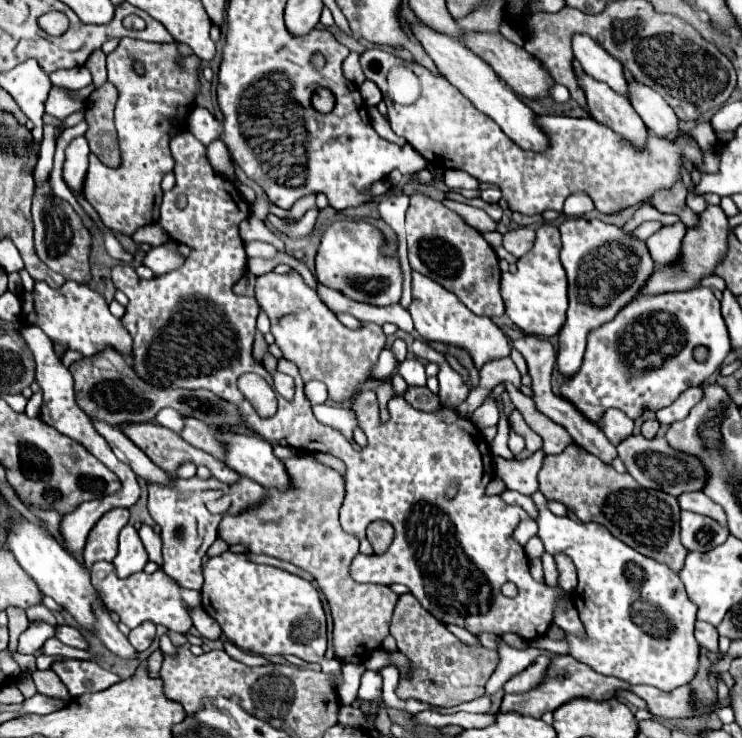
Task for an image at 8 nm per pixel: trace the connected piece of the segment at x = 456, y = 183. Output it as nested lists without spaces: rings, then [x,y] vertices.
[[[446,169],[444,172],[444,183],[451,189],[478,190],[477,179],[458,169]]]

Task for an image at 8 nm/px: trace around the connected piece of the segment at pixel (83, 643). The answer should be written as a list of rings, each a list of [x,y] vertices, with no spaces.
[[[58,625],[56,627],[56,637],[64,643],[64,645],[70,645],[70,647],[76,647],[76,649],[88,649],[88,641],[84,639],[84,635],[74,629],[74,627],[68,627],[68,625]]]

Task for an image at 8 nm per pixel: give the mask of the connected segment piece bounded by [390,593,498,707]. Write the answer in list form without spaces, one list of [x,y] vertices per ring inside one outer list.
[[[400,595],[394,609],[390,633],[398,643],[398,651],[410,661],[410,673],[400,677],[396,695],[400,699],[416,699],[432,707],[456,707],[484,695],[484,685],[498,665],[498,653],[486,647],[470,647],[454,637],[438,619],[428,615],[416,597]]]

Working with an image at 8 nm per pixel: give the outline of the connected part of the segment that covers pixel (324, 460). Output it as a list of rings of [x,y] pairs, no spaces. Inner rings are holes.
[[[316,452],[315,457],[320,463],[337,470],[345,479],[346,466],[340,459],[324,452]]]

